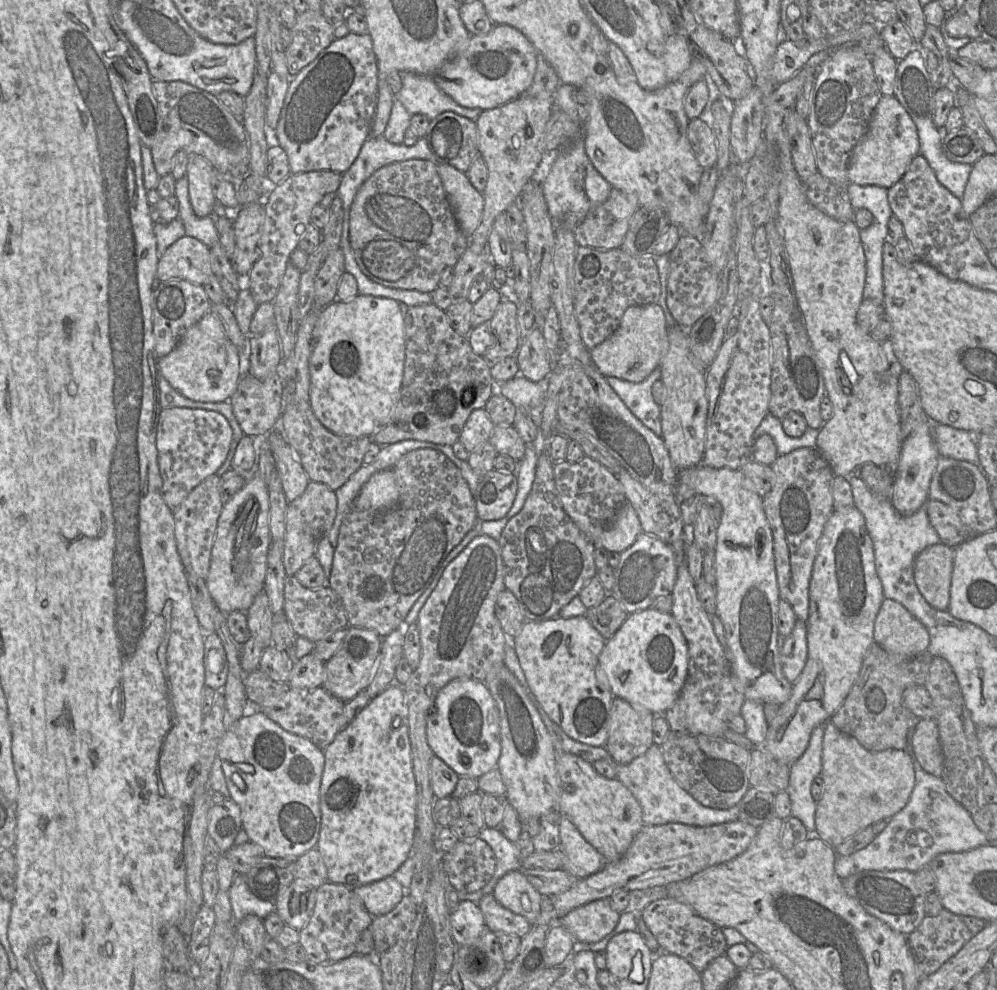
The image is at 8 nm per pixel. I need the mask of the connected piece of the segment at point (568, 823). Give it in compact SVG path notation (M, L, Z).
M565 815L559 822L559 848L566 855L561 869L578 879L598 872L606 863L604 857L581 835L574 823Z

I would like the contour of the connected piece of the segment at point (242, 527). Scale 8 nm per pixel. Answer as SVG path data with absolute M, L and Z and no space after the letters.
M258 474L244 476L246 482L227 502L218 518L205 579L217 609L226 614L246 612L255 596L263 591L267 571L267 554L271 545L269 532L268 484Z

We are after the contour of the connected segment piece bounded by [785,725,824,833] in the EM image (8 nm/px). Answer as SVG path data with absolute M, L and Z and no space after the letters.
M824 725L813 729L807 748L790 765L789 783L785 790L791 802L791 816L799 819L807 833L815 829L817 802L812 798L811 785L822 770Z

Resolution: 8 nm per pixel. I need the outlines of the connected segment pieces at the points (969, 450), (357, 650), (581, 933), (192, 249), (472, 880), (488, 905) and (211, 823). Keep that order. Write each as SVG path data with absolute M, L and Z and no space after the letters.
M942 423L933 424L933 437L941 456L980 464L972 433Z
M348 626L347 633L335 654L325 662L323 687L336 698L348 702L364 691L378 661L382 638L373 630Z
M599 899L571 910L558 923L563 925L575 941L596 943L617 926L620 913L612 909L610 900Z
M184 235L159 257L159 281L177 278L204 285L212 275L209 247L194 237Z
M479 837L470 840L458 840L450 851L443 853L442 860L450 884L457 892L463 893L473 893L486 886L496 867L495 854L492 848Z
M493 893L484 895L478 902L478 906L483 913L486 928L493 932L504 932L522 938L531 927L525 917L503 907Z
M231 798L211 805L208 812L208 835L222 853L234 846L234 840L241 829L241 810Z

